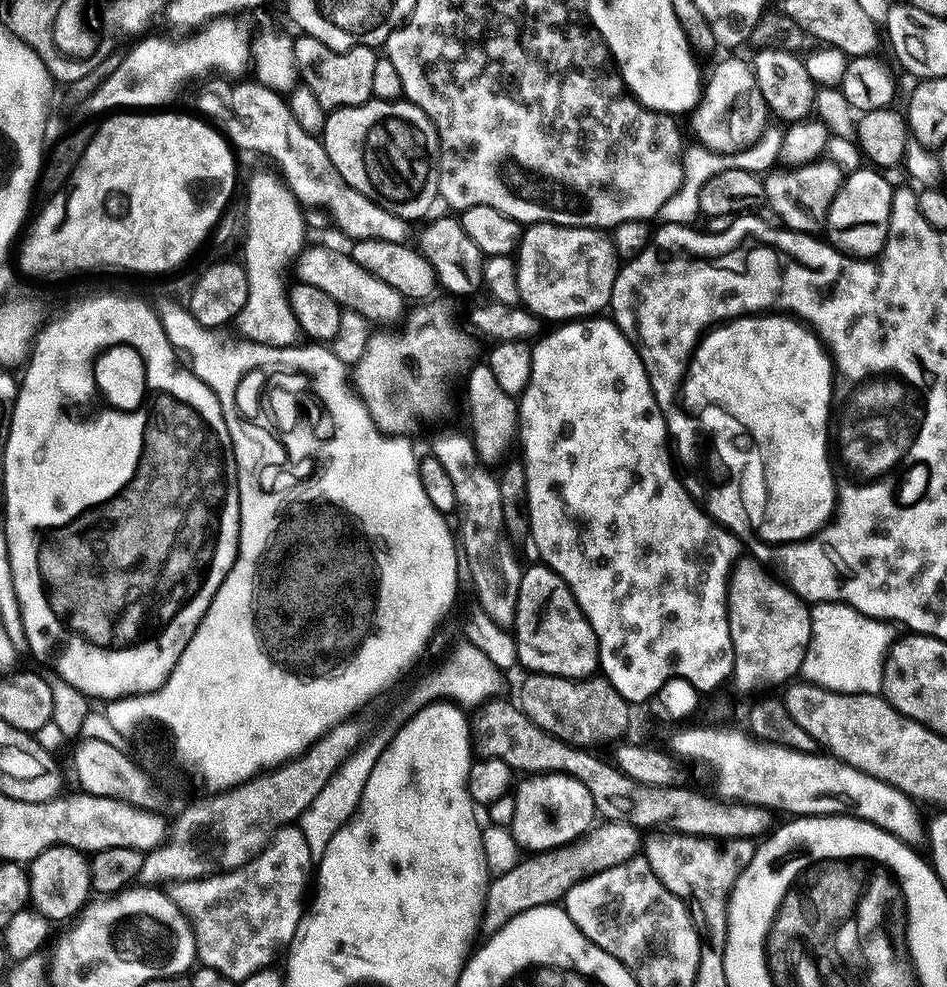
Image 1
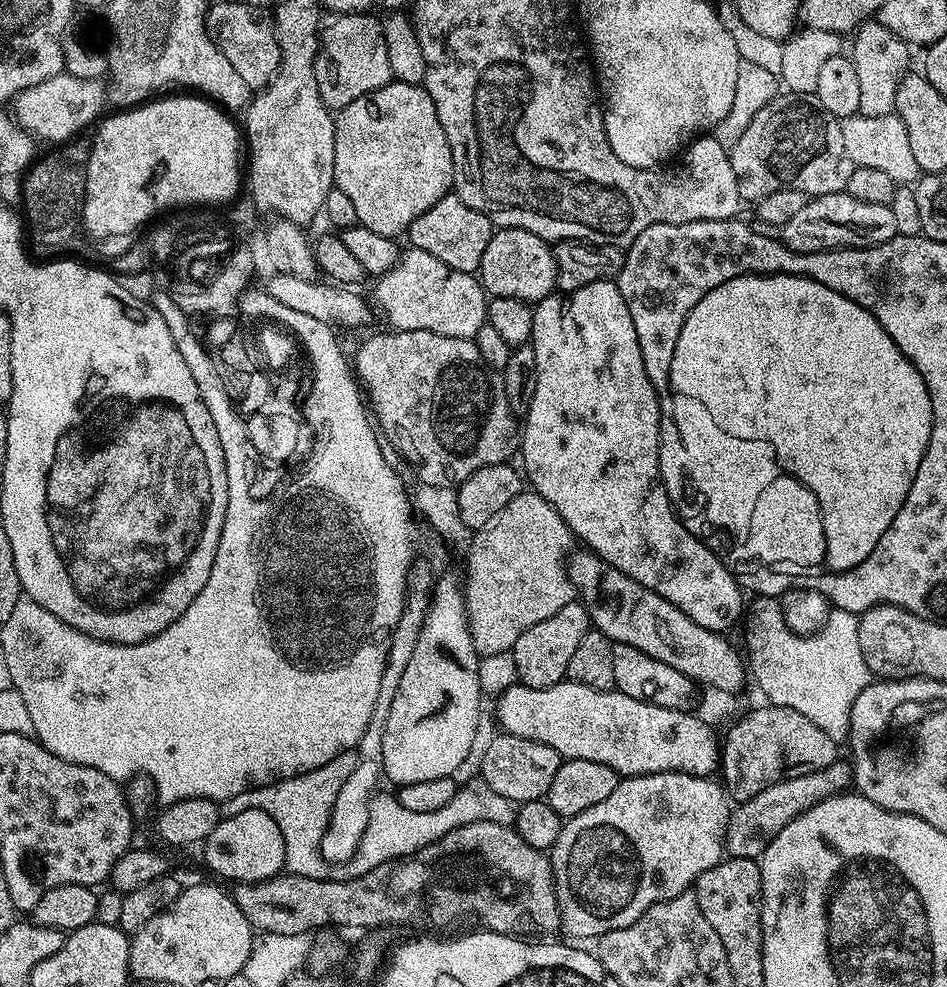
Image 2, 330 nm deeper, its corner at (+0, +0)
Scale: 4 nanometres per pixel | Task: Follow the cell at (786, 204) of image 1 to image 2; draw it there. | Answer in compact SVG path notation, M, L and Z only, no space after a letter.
M789 91L785 95L777 95L764 109L759 110L750 126L746 127L736 144L730 148L741 201L761 200L766 198L766 194L774 194L774 190L798 190L805 198L811 198L842 192L848 187L854 165L846 154L846 146L842 146L838 117L830 114L814 94Z

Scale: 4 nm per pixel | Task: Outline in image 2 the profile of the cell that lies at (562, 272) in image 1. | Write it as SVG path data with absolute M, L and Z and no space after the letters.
M496 228L482 254L478 279L489 297L522 298L528 304L535 305L553 295L556 288L556 263L552 244L538 238L538 234L530 230Z

